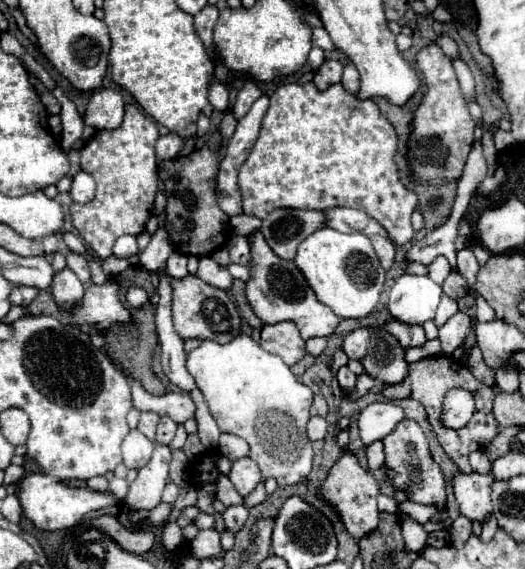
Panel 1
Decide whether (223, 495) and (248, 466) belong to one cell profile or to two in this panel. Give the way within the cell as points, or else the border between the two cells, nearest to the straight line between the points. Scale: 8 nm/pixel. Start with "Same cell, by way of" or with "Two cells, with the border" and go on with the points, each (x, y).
Two cells, with the border (228, 474), (231, 483), (235, 486), (235, 489), (244, 498)

